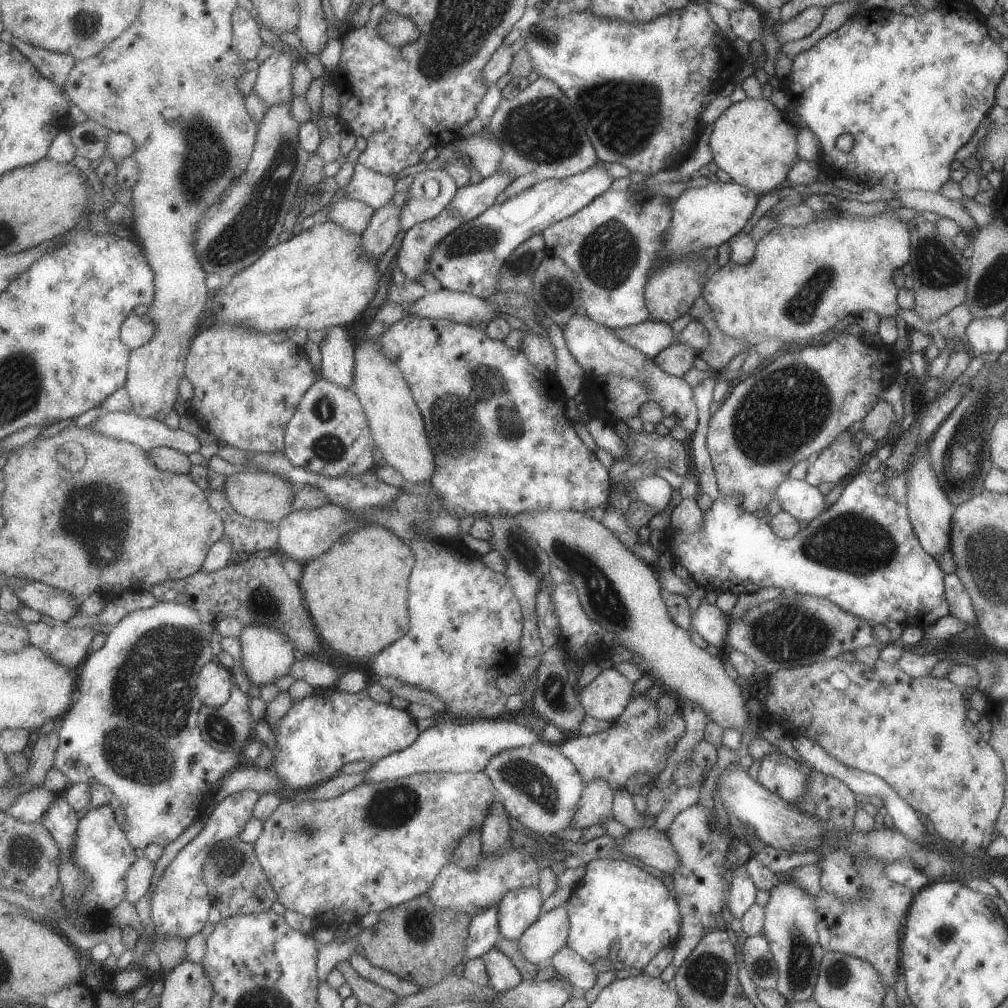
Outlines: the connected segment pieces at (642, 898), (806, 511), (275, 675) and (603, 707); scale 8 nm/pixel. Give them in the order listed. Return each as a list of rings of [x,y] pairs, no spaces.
[[[592,859],[587,862],[586,870],[584,873],[584,880],[580,883],[580,886],[576,888],[576,892],[572,895],[572,898],[568,902],[571,916],[571,934],[569,938],[569,945],[579,952],[588,964],[594,964],[596,960],[600,958],[608,959],[610,948],[616,944],[618,946],[618,959],[619,966],[625,968],[644,968],[660,950],[669,947],[671,944],[674,946],[676,938],[678,938],[678,932],[680,932],[681,914],[679,911],[678,902],[674,896],[670,895],[668,888],[664,884],[662,879],[659,879],[633,863],[626,862],[625,860],[617,859]]]
[[[788,477],[778,486],[776,497],[781,504],[781,510],[785,510],[799,521],[812,522],[824,510],[830,508],[830,504],[826,502],[826,496],[818,487],[792,477]]]
[[[252,624],[252,626],[244,628],[241,639],[244,649],[244,668],[256,686],[276,684],[277,680],[283,676],[292,674],[292,666],[296,664],[296,649],[288,634],[284,634],[272,626]]]
[[[613,666],[582,688],[580,695],[586,715],[613,723],[627,709],[634,692],[635,684]]]

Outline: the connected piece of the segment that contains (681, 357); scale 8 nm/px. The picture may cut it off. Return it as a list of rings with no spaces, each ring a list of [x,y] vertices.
[[[678,343],[661,350],[653,360],[664,372],[677,377],[683,377],[692,368],[698,352],[690,344]]]

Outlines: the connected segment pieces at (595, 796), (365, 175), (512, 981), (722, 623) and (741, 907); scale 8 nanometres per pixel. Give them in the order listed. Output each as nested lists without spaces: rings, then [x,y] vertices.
[[[596,778],[584,790],[584,798],[577,809],[576,818],[571,828],[581,830],[590,828],[593,824],[600,824],[606,829],[606,834],[614,840],[622,840],[629,832],[624,824],[620,824],[613,814],[614,791],[610,784],[602,778]]]
[[[361,161],[359,163],[356,176],[348,186],[348,198],[371,204],[375,209],[390,206],[398,194],[398,178],[376,172]]]
[[[497,946],[485,954],[483,958],[488,964],[493,985],[498,988],[498,991],[508,992],[508,990],[518,988],[525,981],[516,962]]]
[[[702,600],[696,612],[691,614],[691,624],[694,631],[700,634],[708,644],[721,650],[726,645],[729,614],[721,611],[715,605]]]
[[[745,865],[734,869],[731,873],[733,877],[727,901],[728,908],[734,918],[741,920],[750,906],[756,902],[757,889]]]

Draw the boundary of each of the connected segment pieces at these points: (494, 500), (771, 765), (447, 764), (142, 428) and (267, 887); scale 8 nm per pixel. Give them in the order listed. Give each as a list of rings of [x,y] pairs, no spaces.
[[[416,314],[405,316],[391,325],[382,334],[382,346],[384,346],[384,354],[388,354],[390,360],[394,360],[404,370],[404,374],[406,374],[412,390],[414,390],[416,400],[427,419],[430,442],[436,450],[436,462],[438,462],[438,470],[436,470],[431,482],[434,484],[436,492],[440,494],[440,498],[444,500],[446,513],[457,516],[458,519],[466,518],[466,516],[474,516],[475,518],[479,516],[514,517],[522,514],[522,512],[550,509],[585,512],[590,508],[595,508],[600,511],[606,505],[611,490],[611,476],[607,468],[612,468],[612,464],[615,464],[616,460],[610,452],[606,452],[600,446],[594,453],[584,445],[584,440],[580,438],[580,434],[574,426],[575,422],[572,422],[568,417],[569,397],[556,373],[544,372],[534,362],[530,362],[530,358],[520,348],[514,350],[506,342],[498,342],[498,340],[490,338],[488,331],[478,328],[477,325],[438,318],[424,318],[416,316]]]
[[[773,752],[764,755],[758,771],[758,782],[786,802],[798,804],[806,794],[806,782],[813,767],[798,762],[784,753]]]
[[[478,718],[470,720],[468,724],[445,722],[427,729],[420,735],[419,741],[402,752],[391,754],[379,760],[367,772],[366,784],[380,784],[387,780],[398,780],[415,774],[431,772],[484,772],[488,764],[504,750],[534,746],[543,741],[543,732],[528,728],[510,720],[488,720]]]
[[[107,412],[91,425],[104,436],[136,444],[147,451],[170,446],[184,454],[200,452],[200,438],[186,430],[174,430],[159,418],[144,418],[134,412]]]
[[[241,836],[227,838],[212,849],[212,856],[208,858],[205,870],[205,878],[211,890],[213,904],[221,911],[223,918],[230,918],[236,915],[250,915],[270,911],[272,906],[280,901],[278,891],[274,888],[255,845],[244,842]]]

